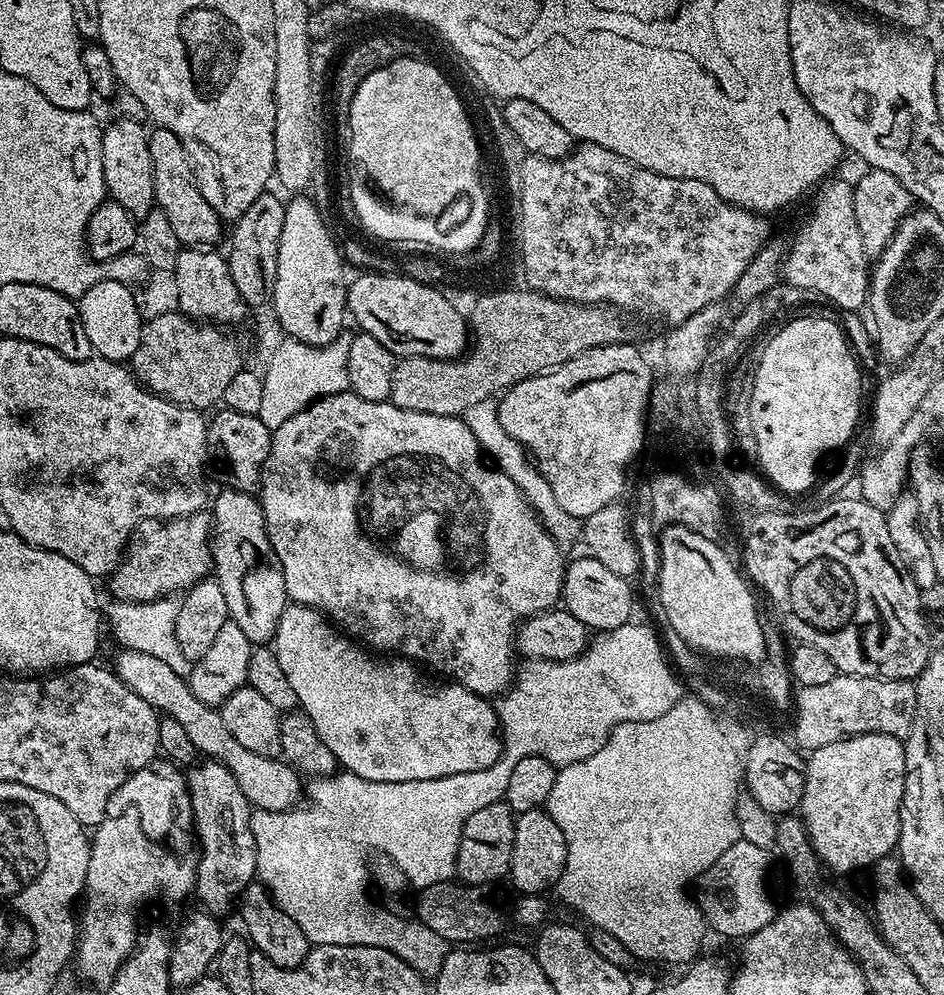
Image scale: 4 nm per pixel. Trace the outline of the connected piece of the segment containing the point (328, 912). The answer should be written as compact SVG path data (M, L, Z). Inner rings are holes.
M340 770L335 774L325 775L317 780L320 781L312 788L312 805L309 808L293 806L287 808L284 812L271 812L261 808L253 811L252 833L254 834L254 842L258 850L256 874L259 883L263 884L271 892L272 899L275 900L276 905L282 910L286 910L286 914L290 914L290 918L294 918L294 922L298 922L298 926L302 926L302 934L306 934L306 938L313 946L317 944L325 944L326 946L378 946L382 950L390 950L390 954L398 954L398 958L402 958L404 962L414 966L424 977L435 978L442 970L445 958L448 957L450 951L448 940L442 938L442 934L434 934L434 930L430 930L415 918L394 915L393 912L389 912L384 907L383 903L376 901L375 904L364 893L367 888L370 888L370 868L366 863L366 857L369 855L368 848L376 848L372 850L390 857L394 862L398 862L405 881L409 885L416 884L415 887L417 889L425 888L428 884L437 884L443 880L453 879L456 876L456 855L458 854L464 823L466 818L470 818L470 814L474 814L474 810L476 810L476 776L450 774L446 778L411 780L410 782L370 782L366 778L358 778L353 772Z

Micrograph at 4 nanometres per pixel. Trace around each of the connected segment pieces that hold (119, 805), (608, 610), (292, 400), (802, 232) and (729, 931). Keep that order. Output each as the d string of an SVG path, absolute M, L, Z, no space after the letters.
M153 762L147 768L134 772L106 802L106 817L117 816L125 810L134 809L142 826L142 834L155 843L181 854L193 847L196 840L196 825L192 823L192 803L188 793L188 781L185 773L172 762Z
M581 554L577 560L569 559L564 569L563 607L578 622L582 622L590 630L609 632L618 626L629 623L632 616L632 588L627 579L614 574L602 562L593 556Z
M342 334L334 342L321 348L285 338L278 350L271 356L262 382L262 406L258 416L268 429L282 426L288 418L294 418L315 400L349 391L346 358L350 358L352 336Z
M829 178L815 189L814 195L816 197L812 200L812 213L804 220L804 225L796 232L796 237L793 238L792 244L787 245L786 255L784 257L784 267L782 269L782 276L787 283L794 287L804 287L808 291L815 293L817 297L825 296L832 304L837 304L840 308L845 308L846 311L852 312L855 308L863 309L868 299L868 278L870 275L870 257L866 254L866 250L862 250L862 233L858 230L858 218L854 218L854 194L852 193L853 185L847 184L844 180L836 180L837 178Z
M739 839L734 845L728 846L702 875L697 877L694 899L704 916L705 925L711 931L713 929L722 936L744 940L773 921L778 908L777 905L774 906L766 888L770 857L769 850L759 849L757 845Z

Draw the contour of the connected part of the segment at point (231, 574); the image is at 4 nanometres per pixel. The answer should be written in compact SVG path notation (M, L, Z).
M229 488L213 499L210 515L212 517L212 545L213 567L216 566L214 578L225 595L229 619L241 627L242 634L253 642L253 645L262 646L269 643L277 635L282 614L285 612L289 599L286 594L286 582L282 575L281 564L274 554L268 538L268 528L265 526L264 511L259 499L249 492L234 491Z

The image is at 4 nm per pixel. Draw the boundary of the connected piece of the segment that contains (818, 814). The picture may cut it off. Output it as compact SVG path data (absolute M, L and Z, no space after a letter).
M862 734L861 736L847 736L844 740L830 742L830 746L822 746L814 750L807 757L804 765L804 789L798 815L804 821L804 829L808 831L808 841L812 843L812 849L816 851L821 865L825 869L833 868L836 872L856 872L859 868L871 869L882 857L893 855L894 849L899 842L899 814L900 800L903 798L904 767L906 766L906 754L904 753L904 740L899 736L887 736L878 734Z

